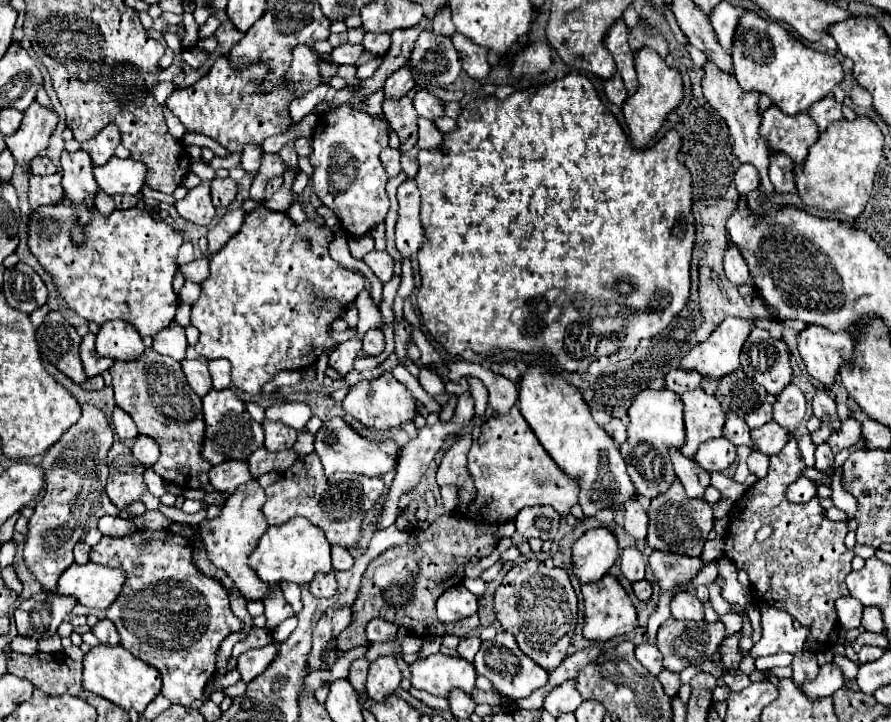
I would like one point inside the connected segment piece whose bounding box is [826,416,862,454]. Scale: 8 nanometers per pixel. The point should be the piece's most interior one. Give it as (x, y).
(850, 433)

